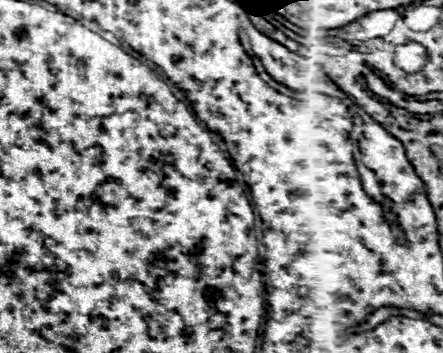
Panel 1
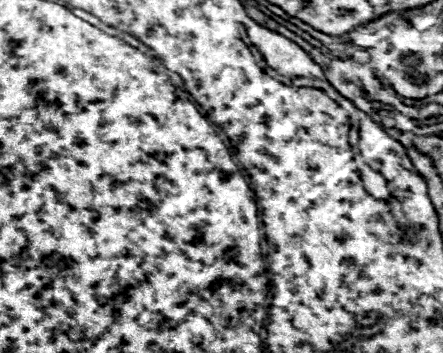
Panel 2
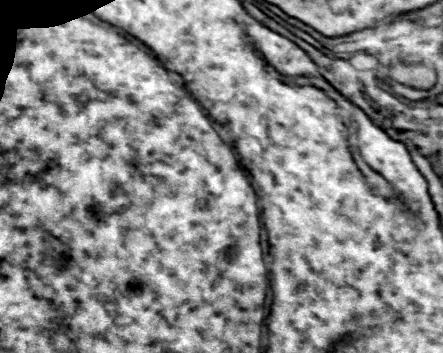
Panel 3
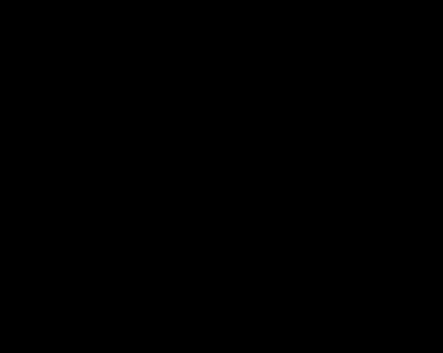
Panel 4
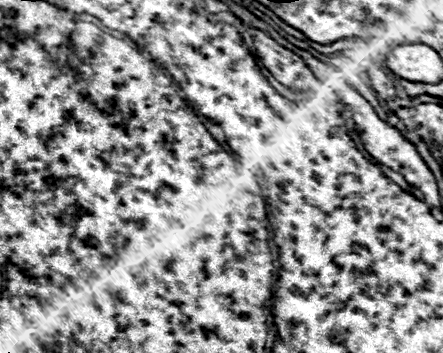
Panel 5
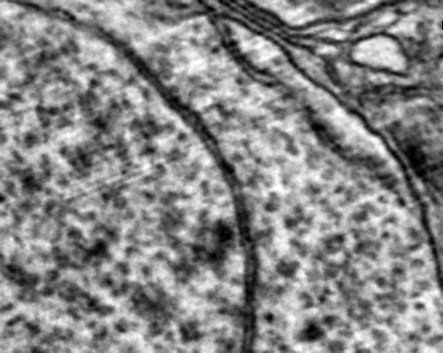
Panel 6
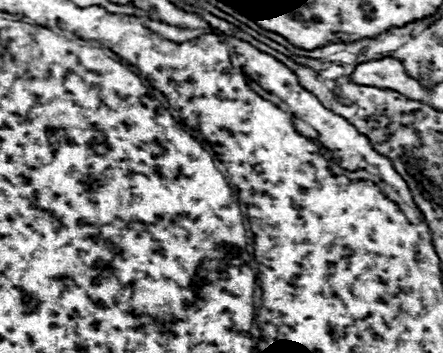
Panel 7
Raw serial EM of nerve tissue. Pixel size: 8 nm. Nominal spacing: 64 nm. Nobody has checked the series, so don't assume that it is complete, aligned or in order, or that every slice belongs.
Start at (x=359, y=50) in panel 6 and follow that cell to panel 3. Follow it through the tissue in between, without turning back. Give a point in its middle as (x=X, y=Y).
(x=415, y=76)

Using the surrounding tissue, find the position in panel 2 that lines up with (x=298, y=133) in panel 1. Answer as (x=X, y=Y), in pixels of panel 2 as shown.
(x=295, y=123)

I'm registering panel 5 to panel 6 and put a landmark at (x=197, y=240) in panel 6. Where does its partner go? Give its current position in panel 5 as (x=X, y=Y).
(x=224, y=239)

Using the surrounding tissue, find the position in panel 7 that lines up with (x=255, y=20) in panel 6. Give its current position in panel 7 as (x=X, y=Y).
(x=263, y=41)

